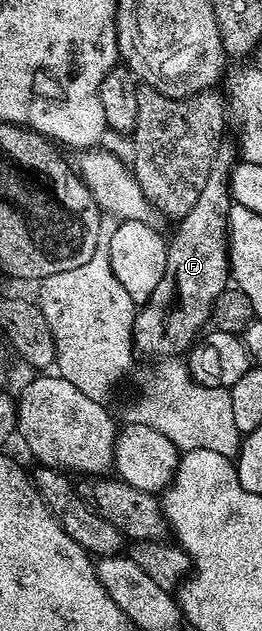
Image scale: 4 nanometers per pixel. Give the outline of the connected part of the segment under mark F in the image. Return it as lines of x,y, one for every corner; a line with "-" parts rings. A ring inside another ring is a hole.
227,144
220,145
209,168
209,180
205,180
205,188
201,188
201,196
197,196
197,204
189,208
184,218
178,219
179,228
175,235
170,235
167,243
165,276
161,276
157,288
153,288
153,296
149,296
147,301
138,307
135,315
134,349
140,355
148,354
153,360
160,360
173,358
190,350
196,339
200,337
201,331
210,323
211,309
217,296
221,296
221,292
228,289
227,217
233,205
230,181
231,168
236,161
236,151
234,149
231,151

